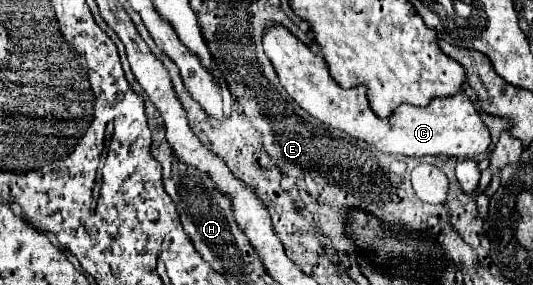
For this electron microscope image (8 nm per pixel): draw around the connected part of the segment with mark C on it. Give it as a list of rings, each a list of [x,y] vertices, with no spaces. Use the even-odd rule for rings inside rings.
[[[271,24],[263,32],[263,48],[267,58],[271,60],[283,88],[287,94],[313,118],[339,128],[353,138],[361,138],[367,144],[373,144],[381,152],[387,154],[403,154],[403,156],[461,156],[475,158],[485,154],[491,138],[489,130],[483,124],[475,104],[463,92],[449,98],[435,98],[429,106],[417,108],[409,104],[401,104],[391,118],[381,120],[371,110],[366,88],[341,88],[333,76],[329,74],[327,62],[323,56],[311,52],[307,44],[303,44],[297,36],[293,36],[285,26]]]

